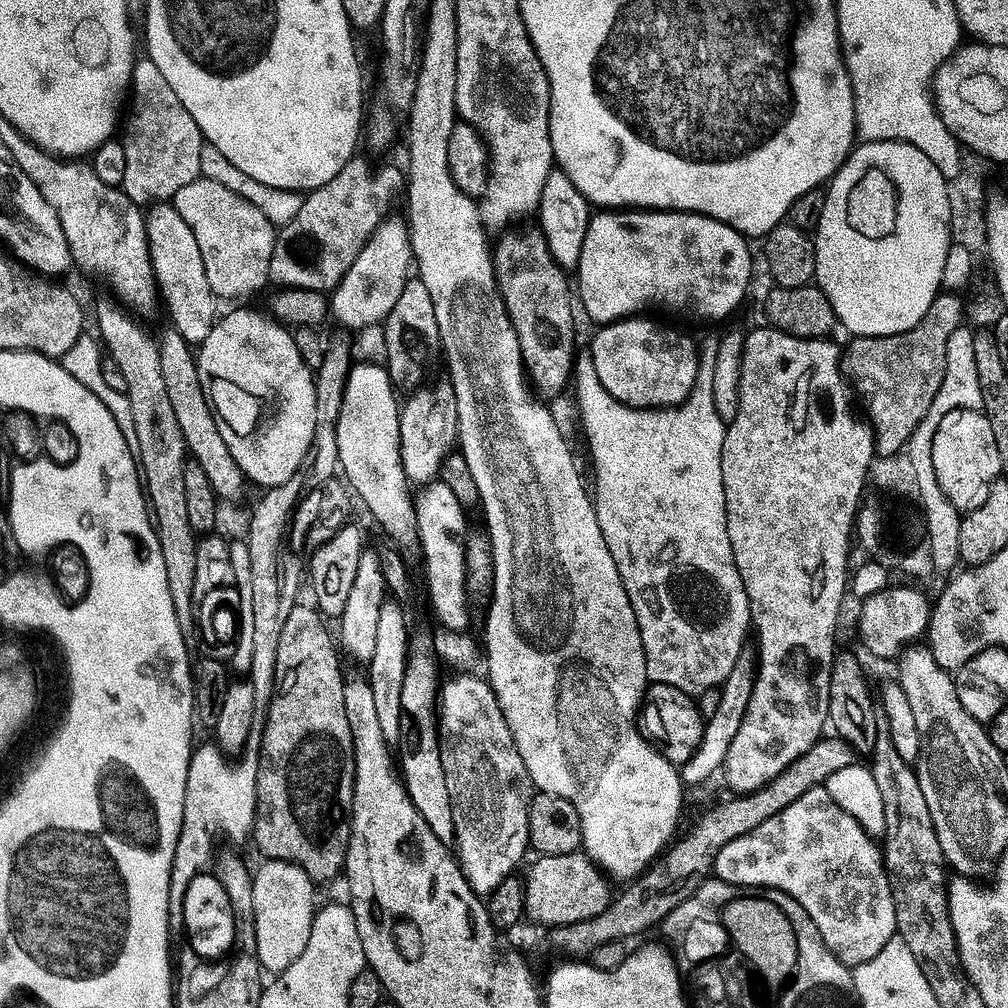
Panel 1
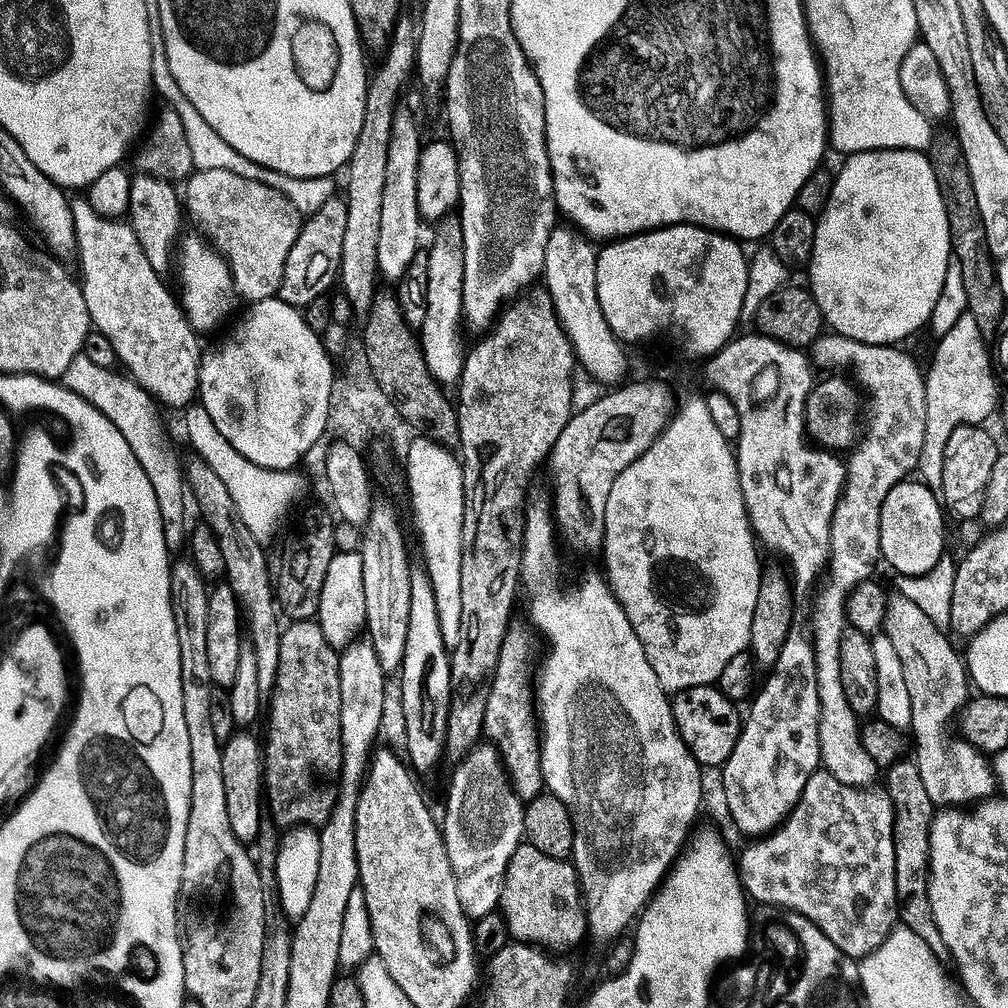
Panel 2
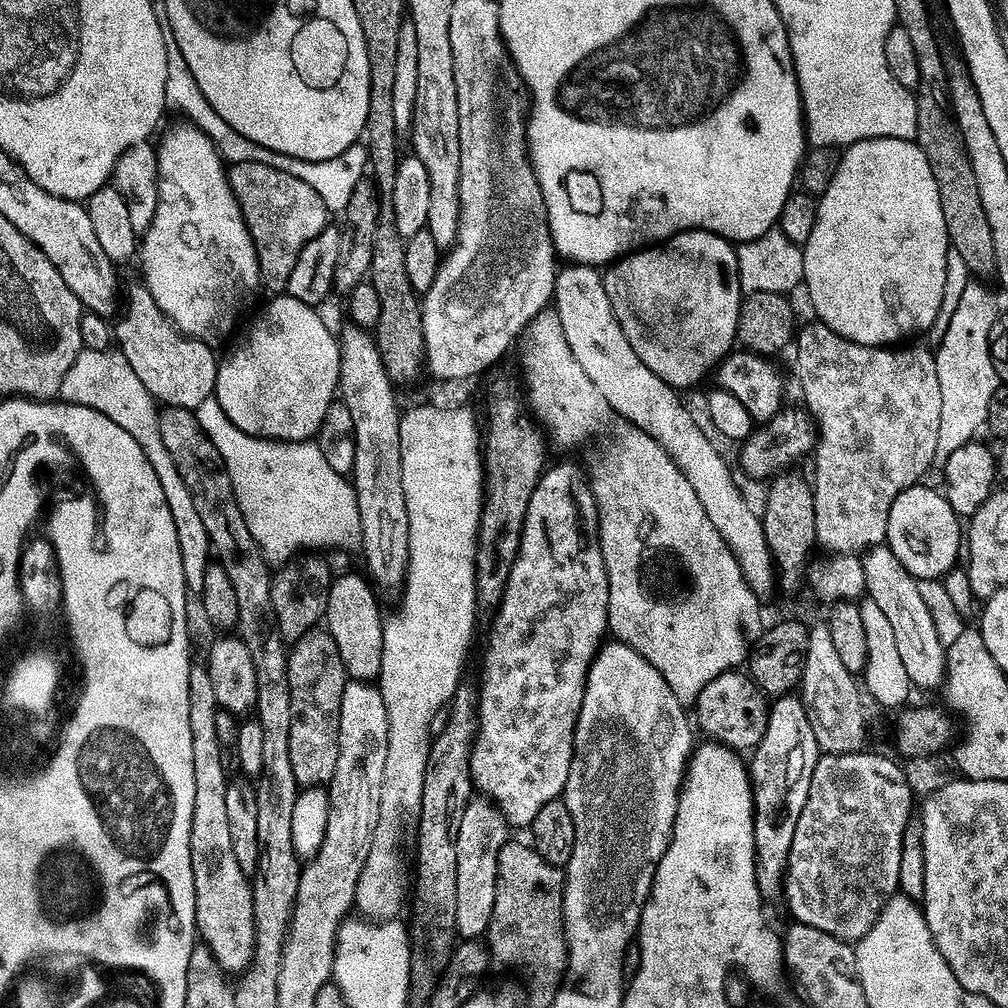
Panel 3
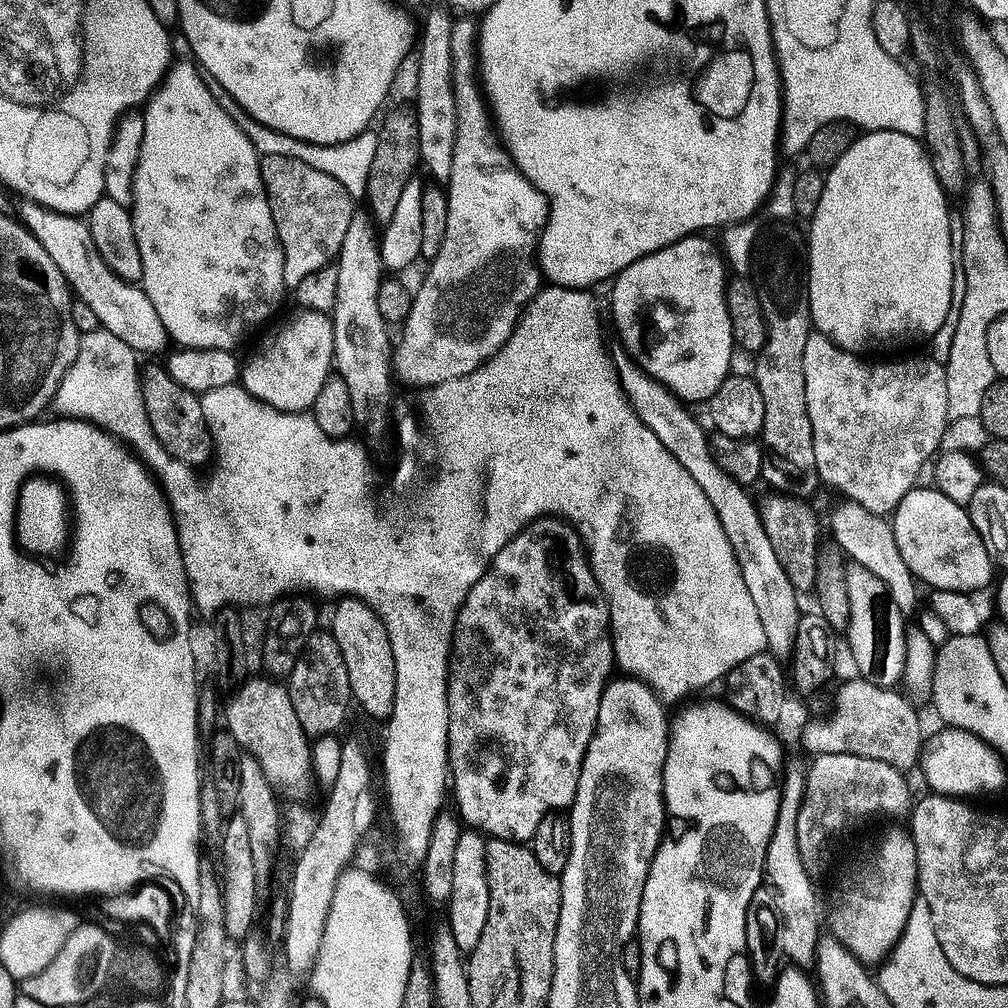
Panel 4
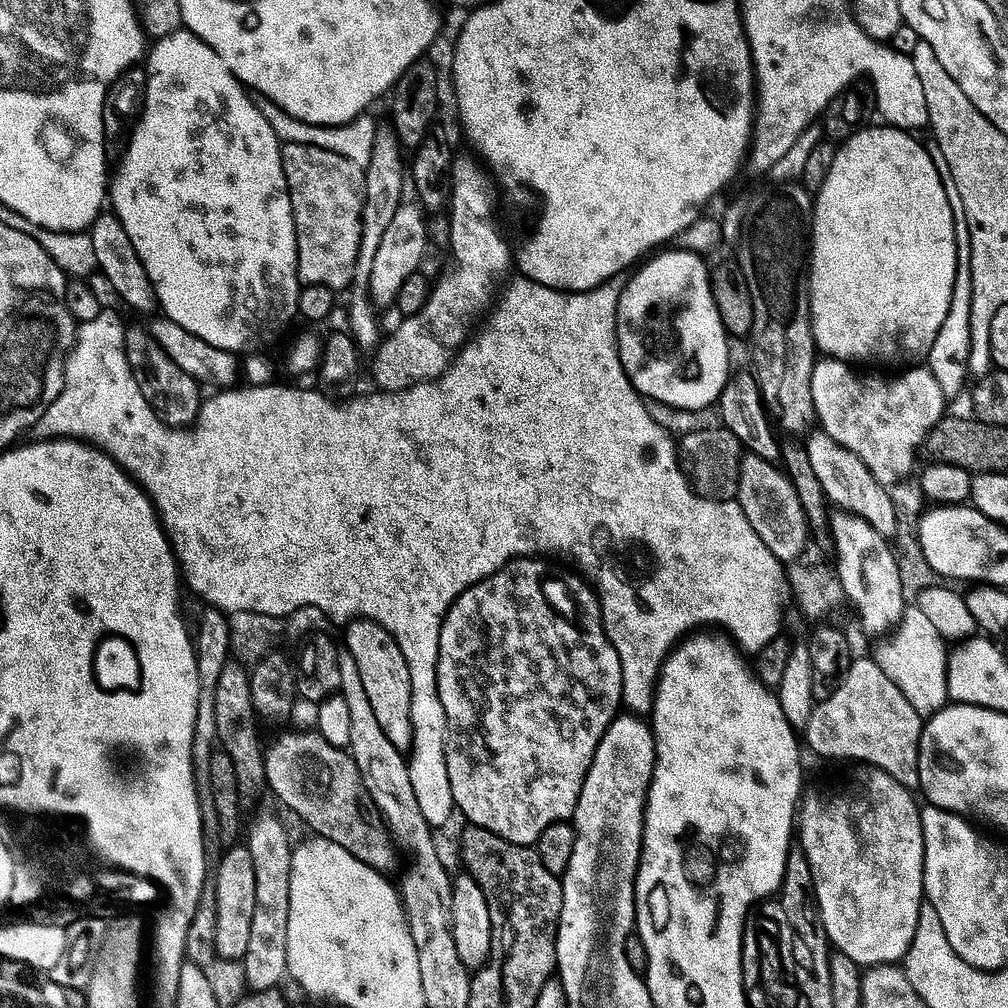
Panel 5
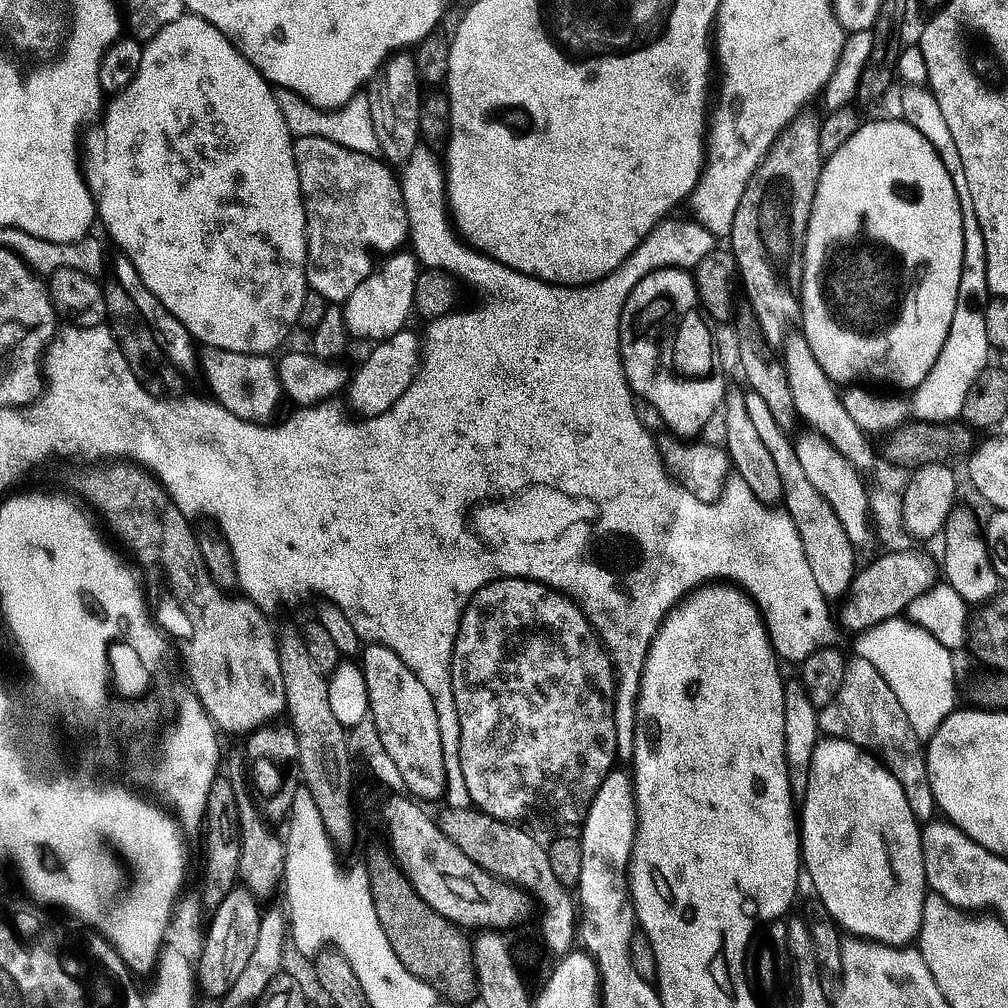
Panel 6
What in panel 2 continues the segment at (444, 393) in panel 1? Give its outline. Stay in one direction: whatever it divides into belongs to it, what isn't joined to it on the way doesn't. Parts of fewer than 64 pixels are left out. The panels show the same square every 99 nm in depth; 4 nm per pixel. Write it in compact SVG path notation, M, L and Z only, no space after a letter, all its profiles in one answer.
M457 215L445 217L439 225L440 235L436 238L436 246L428 255L427 268L427 316L420 325L421 344L426 358L427 368L431 376L442 388L450 390L457 387L464 372L467 360L466 347L462 342L461 330L464 330L464 280L465 280L465 252L464 228Z

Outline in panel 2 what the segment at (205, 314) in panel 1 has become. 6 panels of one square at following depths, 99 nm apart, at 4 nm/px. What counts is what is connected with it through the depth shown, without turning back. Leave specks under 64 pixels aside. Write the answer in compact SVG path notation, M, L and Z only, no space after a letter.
M136 174L132 176L130 186L130 206L127 219L138 236L142 249L146 252L154 270L158 273L167 273L168 267L173 267L174 253L181 239L180 227L184 224L186 208L182 203L182 196L176 193L177 185L170 180L163 180L151 174Z

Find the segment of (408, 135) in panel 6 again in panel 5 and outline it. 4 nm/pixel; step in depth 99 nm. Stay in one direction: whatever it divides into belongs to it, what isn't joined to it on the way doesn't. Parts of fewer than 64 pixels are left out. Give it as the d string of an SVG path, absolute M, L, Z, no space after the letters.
M386 124L380 127L374 138L372 138L371 162L365 168L365 180L367 182L367 202L363 210L363 236L359 246L358 262L355 264L355 278L349 289L350 308L348 310L350 327L349 333L361 351L375 351L382 342L380 336L380 326L376 318L376 307L371 298L370 284L372 267L376 259L380 244L384 238L384 233L391 225L396 212L404 203L404 180L406 184L406 164L402 162L404 149L400 139L396 135L393 127Z

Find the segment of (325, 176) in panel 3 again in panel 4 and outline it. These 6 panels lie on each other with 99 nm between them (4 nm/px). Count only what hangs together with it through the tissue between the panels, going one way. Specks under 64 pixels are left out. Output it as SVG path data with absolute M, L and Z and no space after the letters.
M253 127L250 135L261 157L285 156L291 160L306 162L306 166L314 166L314 170L322 170L322 174L330 174L330 178L338 181L348 191L353 201L365 199L368 175L374 163L374 156L378 151L379 135L375 131L364 132L354 138L349 144L335 144L334 146L318 146L317 144L300 144L294 138L282 136L278 132L271 132L268 128Z

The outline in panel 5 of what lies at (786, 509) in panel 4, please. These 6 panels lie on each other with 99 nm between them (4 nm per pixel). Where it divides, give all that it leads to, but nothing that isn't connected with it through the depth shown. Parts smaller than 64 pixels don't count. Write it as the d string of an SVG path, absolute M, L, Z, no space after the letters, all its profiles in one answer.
M751 454L745 455L736 501L742 506L754 532L780 563L790 566L803 559L802 554L807 544L810 544L808 519L802 508L799 492L794 490L792 481L777 465L766 463L764 459Z

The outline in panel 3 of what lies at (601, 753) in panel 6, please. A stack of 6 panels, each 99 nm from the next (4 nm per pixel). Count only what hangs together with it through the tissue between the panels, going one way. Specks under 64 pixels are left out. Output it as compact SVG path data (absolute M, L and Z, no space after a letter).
M554 464L541 476L538 486L534 490L534 498L530 498L528 503L520 553L512 567L510 580L504 591L504 596L500 599L500 606L495 609L496 621L492 624L492 633L488 636L488 649L484 652L484 673L481 674L480 680L478 679L480 722L476 729L476 744L472 747L472 783L479 791L480 788L484 791L481 793L495 804L497 810L506 818L509 829L512 830L516 830L516 828L531 829L534 818L538 818L541 810L550 806L550 802L559 800L564 795L566 786L570 782L572 759L576 753L576 727L578 718L582 714L588 672L610 632L612 610L610 606L610 578L606 570L606 558L602 554L600 545L600 515L592 493L589 473L585 469L583 472L576 464Z

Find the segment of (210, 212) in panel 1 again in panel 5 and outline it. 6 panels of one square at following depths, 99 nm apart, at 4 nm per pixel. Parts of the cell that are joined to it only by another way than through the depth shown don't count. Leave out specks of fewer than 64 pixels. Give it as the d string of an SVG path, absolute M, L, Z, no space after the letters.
M284 144L280 153L298 234L300 283L343 293L351 288L355 278L355 264L362 242L363 210L367 202L365 169L350 162L350 158L342 158L342 154L318 146Z

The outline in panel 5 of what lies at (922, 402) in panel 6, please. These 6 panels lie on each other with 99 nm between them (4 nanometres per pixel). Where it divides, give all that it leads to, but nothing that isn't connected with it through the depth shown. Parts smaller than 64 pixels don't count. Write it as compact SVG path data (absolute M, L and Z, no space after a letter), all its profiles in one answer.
M949 187L948 197L952 203L952 213L956 219L954 234L956 235L956 249L958 250L958 270L954 282L954 294L950 302L950 314L946 314L946 322L942 322L942 330L938 330L938 338L926 358L929 372L938 378L938 386L942 386L945 397L952 398L964 388L964 383L970 380L968 358L972 343L970 342L970 306L972 305L972 271L970 270L970 226L966 222L966 210L962 210L962 202L958 198L958 190Z

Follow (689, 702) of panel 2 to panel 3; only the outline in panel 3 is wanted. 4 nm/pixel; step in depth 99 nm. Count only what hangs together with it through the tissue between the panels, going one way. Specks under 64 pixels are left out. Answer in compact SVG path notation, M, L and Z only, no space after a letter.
M733 670L720 675L702 692L696 703L697 725L707 739L735 752L753 751L761 744L768 729L770 704L753 679L743 671Z

